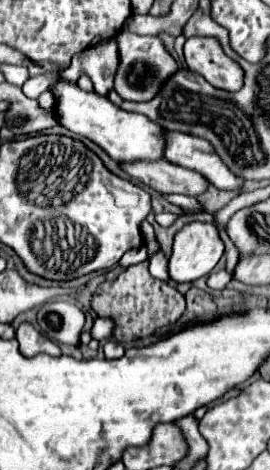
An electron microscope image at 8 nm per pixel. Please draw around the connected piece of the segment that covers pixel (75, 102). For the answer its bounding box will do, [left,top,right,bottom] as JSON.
[50,76,164,162]

